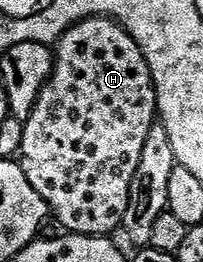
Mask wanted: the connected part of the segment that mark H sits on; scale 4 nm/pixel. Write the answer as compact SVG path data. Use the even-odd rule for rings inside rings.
M90 16L88 20L80 20L77 24L72 24L61 35L60 40L56 41L53 53L53 72L50 73L49 80L41 88L28 118L23 121L25 129L23 130L19 163L23 174L27 174L27 182L31 182L31 186L37 191L39 198L43 198L43 202L47 202L52 219L54 221L57 219L65 227L62 229L66 233L78 236L108 237L113 234L109 232L115 231L116 228L118 231L124 225L127 214L127 194L131 190L131 178L135 178L135 166L139 166L139 154L143 154L143 142L147 142L147 134L155 126L157 119L157 91L153 85L153 75L147 66L147 58L143 54L143 50L139 50L135 38L131 38L131 34L127 34L127 30L121 27L116 20L103 16Z

